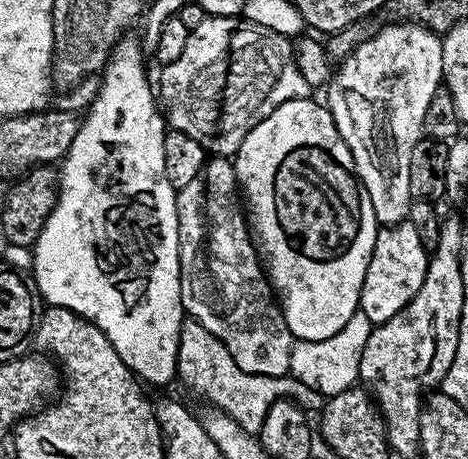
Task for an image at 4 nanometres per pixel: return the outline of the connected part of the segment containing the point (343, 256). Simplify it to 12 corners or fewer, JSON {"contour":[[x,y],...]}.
{"contour":[[329,107],[232,163],[285,331],[359,311],[380,225]]}

